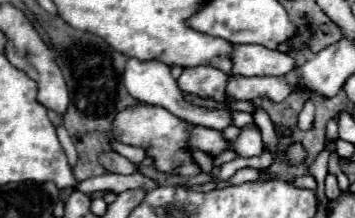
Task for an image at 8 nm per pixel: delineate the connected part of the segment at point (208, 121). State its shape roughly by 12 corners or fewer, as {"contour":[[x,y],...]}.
{"contour":[[129,58],[123,82],[135,100],[223,130],[231,110],[187,102],[169,66]]}

